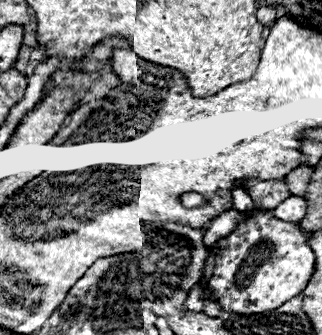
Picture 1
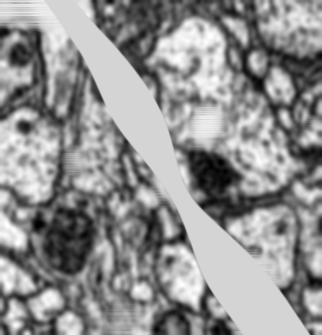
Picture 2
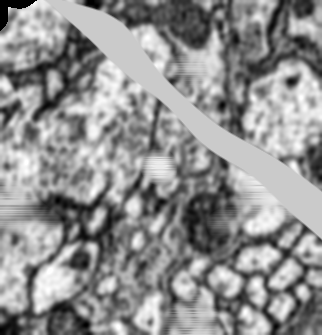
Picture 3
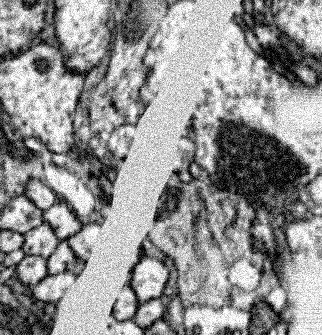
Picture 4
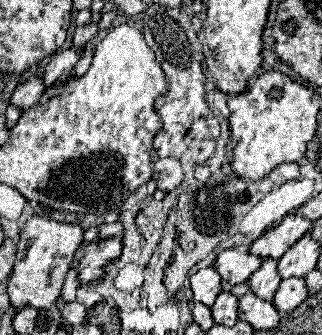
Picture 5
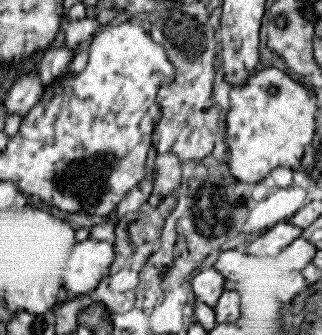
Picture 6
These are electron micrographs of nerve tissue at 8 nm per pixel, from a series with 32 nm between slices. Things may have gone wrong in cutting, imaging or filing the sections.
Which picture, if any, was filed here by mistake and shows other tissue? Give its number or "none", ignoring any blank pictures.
1

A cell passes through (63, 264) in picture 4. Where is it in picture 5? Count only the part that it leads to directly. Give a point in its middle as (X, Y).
(263, 284)

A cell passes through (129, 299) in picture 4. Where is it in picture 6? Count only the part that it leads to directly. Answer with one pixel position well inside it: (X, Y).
(227, 310)

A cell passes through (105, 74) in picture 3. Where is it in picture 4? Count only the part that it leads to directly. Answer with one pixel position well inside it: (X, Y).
(260, 135)

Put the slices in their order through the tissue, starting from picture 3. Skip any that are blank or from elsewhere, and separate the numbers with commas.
3, 2, 6, 5, 4

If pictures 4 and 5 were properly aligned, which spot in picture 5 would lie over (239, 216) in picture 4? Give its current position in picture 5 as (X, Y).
(132, 223)

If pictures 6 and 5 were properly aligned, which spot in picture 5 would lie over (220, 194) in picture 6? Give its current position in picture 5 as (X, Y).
(219, 192)

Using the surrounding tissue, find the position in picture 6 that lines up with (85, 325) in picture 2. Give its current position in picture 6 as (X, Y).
(189, 283)

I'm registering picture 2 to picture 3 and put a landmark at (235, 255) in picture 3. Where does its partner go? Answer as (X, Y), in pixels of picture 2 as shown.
(37, 275)

